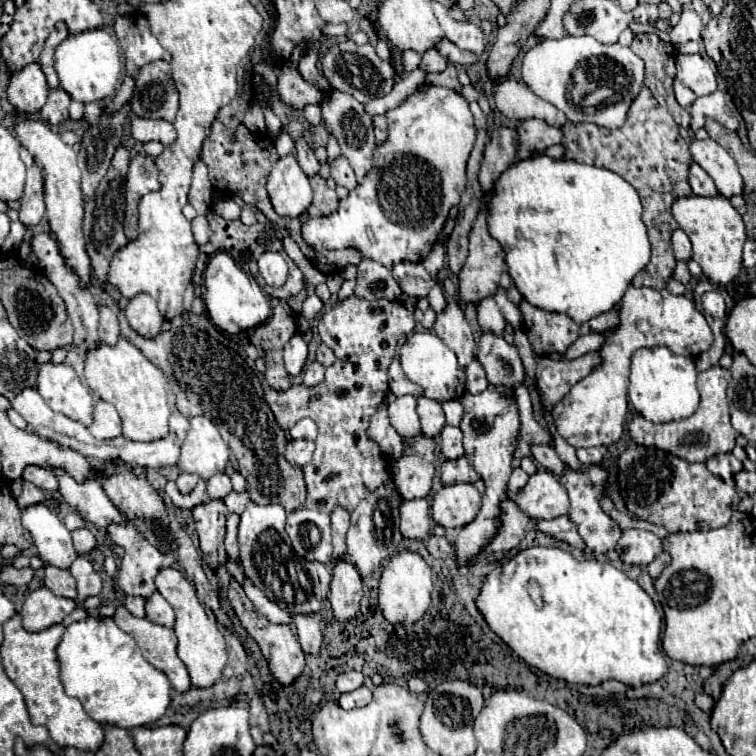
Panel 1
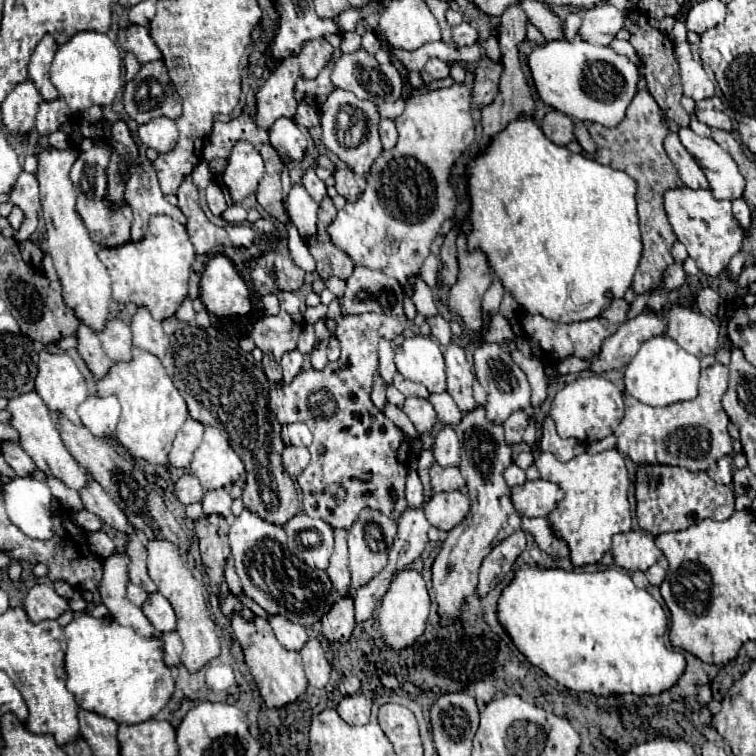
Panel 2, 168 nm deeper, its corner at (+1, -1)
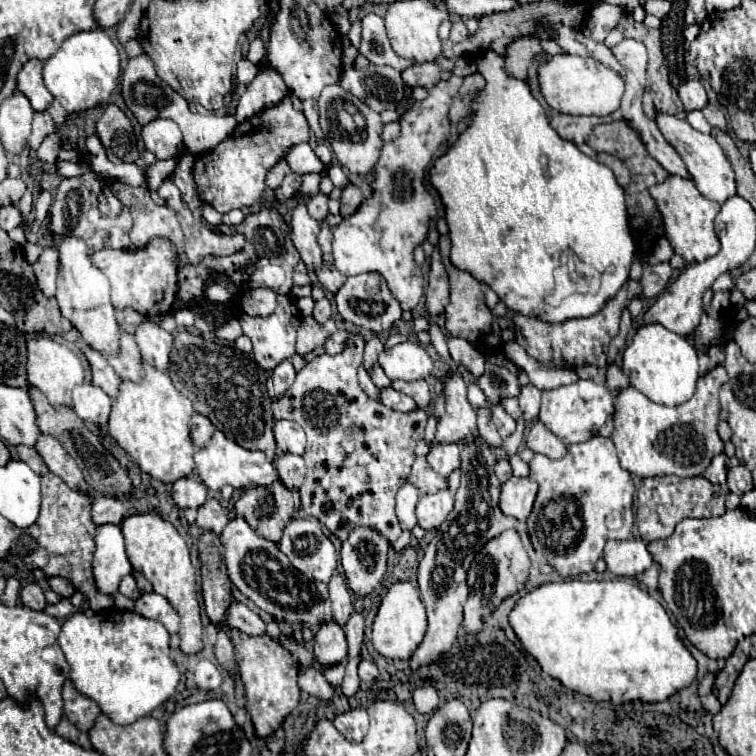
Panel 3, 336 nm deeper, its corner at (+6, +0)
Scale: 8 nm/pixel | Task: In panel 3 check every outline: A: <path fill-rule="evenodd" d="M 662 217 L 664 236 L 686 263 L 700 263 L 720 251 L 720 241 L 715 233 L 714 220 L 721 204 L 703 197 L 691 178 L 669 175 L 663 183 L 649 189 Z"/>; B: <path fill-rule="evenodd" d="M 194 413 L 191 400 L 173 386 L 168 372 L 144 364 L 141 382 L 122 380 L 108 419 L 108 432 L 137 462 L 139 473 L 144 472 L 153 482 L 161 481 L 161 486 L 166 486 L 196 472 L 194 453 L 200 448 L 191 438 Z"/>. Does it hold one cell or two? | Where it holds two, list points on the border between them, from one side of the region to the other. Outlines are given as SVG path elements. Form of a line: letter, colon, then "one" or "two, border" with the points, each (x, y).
A: one
B: one

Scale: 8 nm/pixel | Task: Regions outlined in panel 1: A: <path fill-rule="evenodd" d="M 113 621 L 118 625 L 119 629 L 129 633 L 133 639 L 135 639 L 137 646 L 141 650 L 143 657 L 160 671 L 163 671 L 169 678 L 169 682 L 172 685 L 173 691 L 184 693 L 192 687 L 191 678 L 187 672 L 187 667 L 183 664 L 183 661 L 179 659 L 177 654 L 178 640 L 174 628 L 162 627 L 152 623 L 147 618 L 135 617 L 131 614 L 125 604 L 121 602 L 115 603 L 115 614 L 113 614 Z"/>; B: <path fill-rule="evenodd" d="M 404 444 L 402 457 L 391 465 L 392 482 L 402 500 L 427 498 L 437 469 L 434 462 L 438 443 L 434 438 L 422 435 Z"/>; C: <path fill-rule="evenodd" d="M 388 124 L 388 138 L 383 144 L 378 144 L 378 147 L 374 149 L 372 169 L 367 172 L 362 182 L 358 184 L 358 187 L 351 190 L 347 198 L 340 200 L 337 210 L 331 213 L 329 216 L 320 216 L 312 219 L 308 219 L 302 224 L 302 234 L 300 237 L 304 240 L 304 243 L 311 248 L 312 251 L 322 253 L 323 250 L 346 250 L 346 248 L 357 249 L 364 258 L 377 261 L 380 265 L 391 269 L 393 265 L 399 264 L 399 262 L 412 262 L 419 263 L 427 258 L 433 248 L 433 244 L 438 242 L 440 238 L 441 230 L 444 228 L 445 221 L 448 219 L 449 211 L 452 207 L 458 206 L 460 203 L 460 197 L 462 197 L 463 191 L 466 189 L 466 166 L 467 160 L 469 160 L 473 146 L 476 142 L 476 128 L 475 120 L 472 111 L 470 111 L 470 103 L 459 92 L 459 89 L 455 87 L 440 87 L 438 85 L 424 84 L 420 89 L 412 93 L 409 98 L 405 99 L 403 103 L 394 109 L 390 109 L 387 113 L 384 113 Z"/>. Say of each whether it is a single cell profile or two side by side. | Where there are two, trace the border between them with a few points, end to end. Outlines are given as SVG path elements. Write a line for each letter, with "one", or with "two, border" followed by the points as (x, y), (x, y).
A: one
B: one
C: one

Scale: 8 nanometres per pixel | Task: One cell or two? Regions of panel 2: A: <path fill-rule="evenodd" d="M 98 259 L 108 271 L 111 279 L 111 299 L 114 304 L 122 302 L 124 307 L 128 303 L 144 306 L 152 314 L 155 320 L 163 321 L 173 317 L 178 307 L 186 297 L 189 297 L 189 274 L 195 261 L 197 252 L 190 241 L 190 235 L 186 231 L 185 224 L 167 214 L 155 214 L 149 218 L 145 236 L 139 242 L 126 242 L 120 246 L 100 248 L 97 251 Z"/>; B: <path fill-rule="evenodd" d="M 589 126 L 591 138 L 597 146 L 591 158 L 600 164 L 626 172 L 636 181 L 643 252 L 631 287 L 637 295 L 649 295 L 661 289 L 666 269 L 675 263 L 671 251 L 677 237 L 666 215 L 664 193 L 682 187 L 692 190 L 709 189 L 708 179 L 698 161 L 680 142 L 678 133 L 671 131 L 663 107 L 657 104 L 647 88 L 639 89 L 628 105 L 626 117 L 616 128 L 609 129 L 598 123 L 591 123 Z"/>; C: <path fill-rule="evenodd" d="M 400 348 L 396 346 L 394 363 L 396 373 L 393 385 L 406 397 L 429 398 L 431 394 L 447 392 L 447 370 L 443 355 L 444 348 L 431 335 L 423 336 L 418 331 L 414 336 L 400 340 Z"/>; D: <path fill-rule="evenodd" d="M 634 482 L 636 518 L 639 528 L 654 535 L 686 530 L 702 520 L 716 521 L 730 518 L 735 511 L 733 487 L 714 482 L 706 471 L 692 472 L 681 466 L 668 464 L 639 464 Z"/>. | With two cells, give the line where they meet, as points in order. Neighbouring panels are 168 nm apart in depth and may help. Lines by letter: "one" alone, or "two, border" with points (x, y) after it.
A: one
B: two, border (671, 131), (663, 139), (663, 148), (684, 186)
C: two, border (396, 371), (411, 381), (421, 383), (430, 395)
D: one

